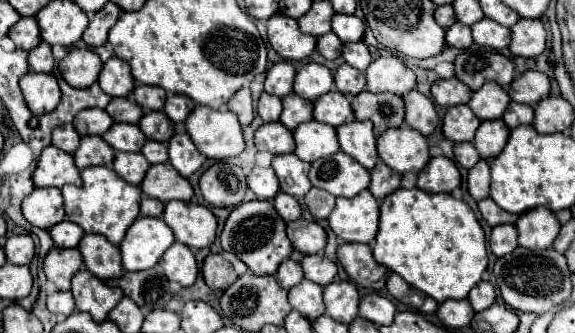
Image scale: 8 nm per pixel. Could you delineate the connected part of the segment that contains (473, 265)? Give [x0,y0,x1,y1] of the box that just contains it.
[374,187,488,303]

